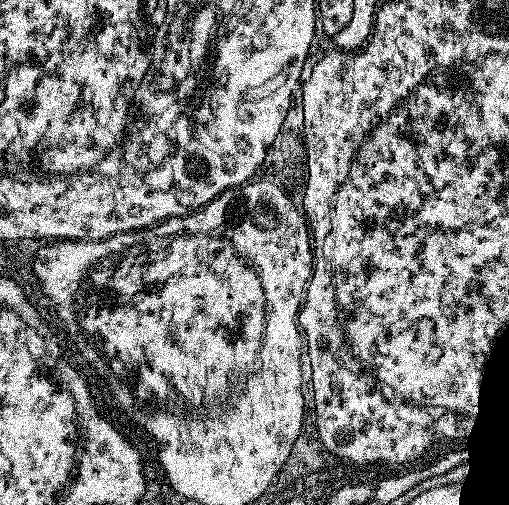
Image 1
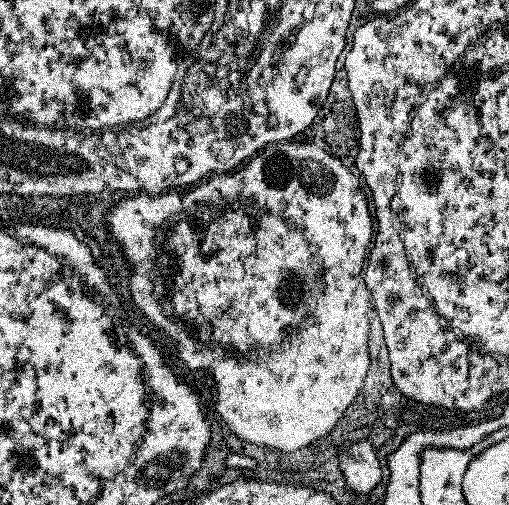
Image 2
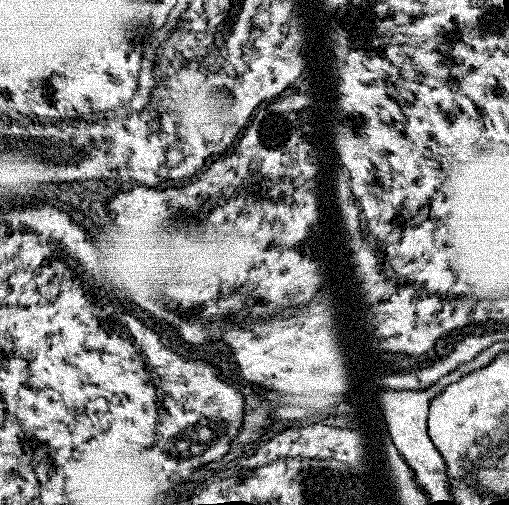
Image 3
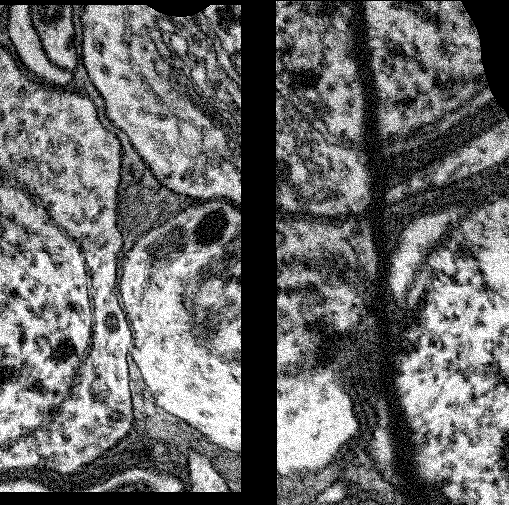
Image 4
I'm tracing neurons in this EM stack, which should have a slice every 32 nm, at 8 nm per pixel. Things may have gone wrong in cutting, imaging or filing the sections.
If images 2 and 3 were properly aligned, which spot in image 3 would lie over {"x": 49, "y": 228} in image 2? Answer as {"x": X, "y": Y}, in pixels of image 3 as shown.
{"x": 42, "y": 212}

